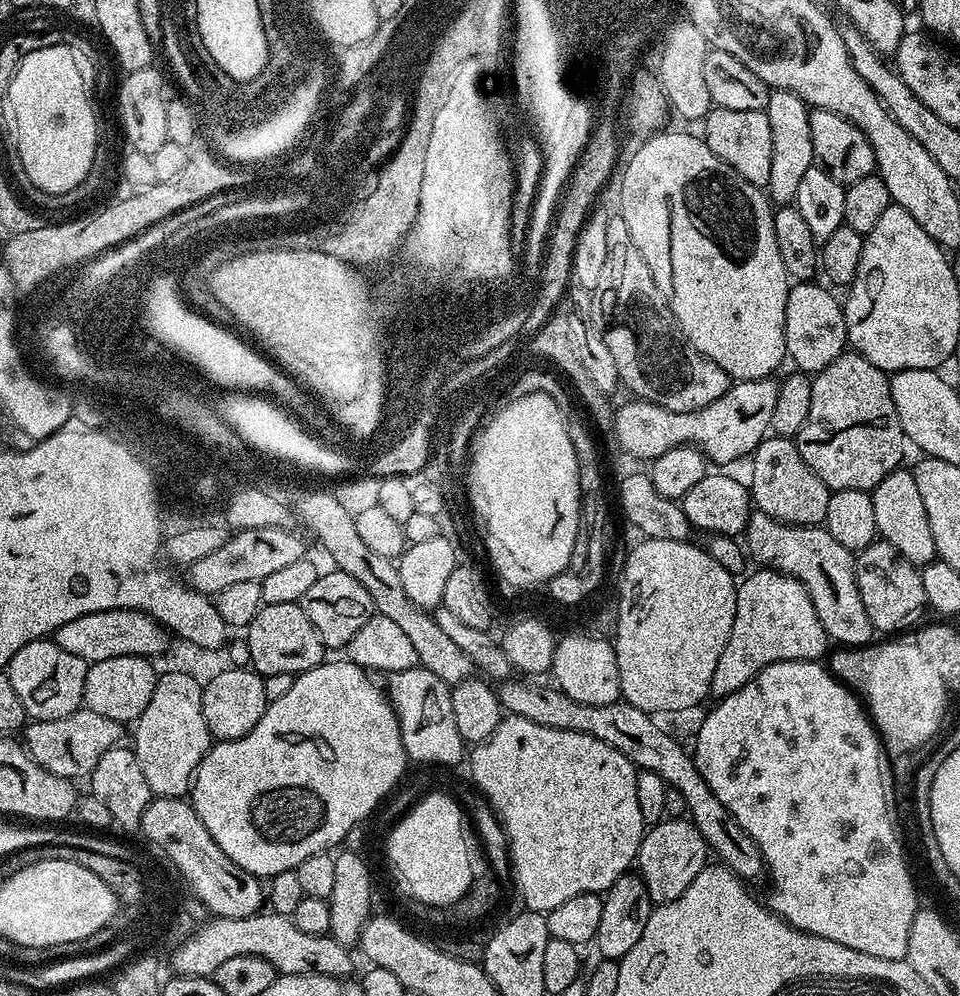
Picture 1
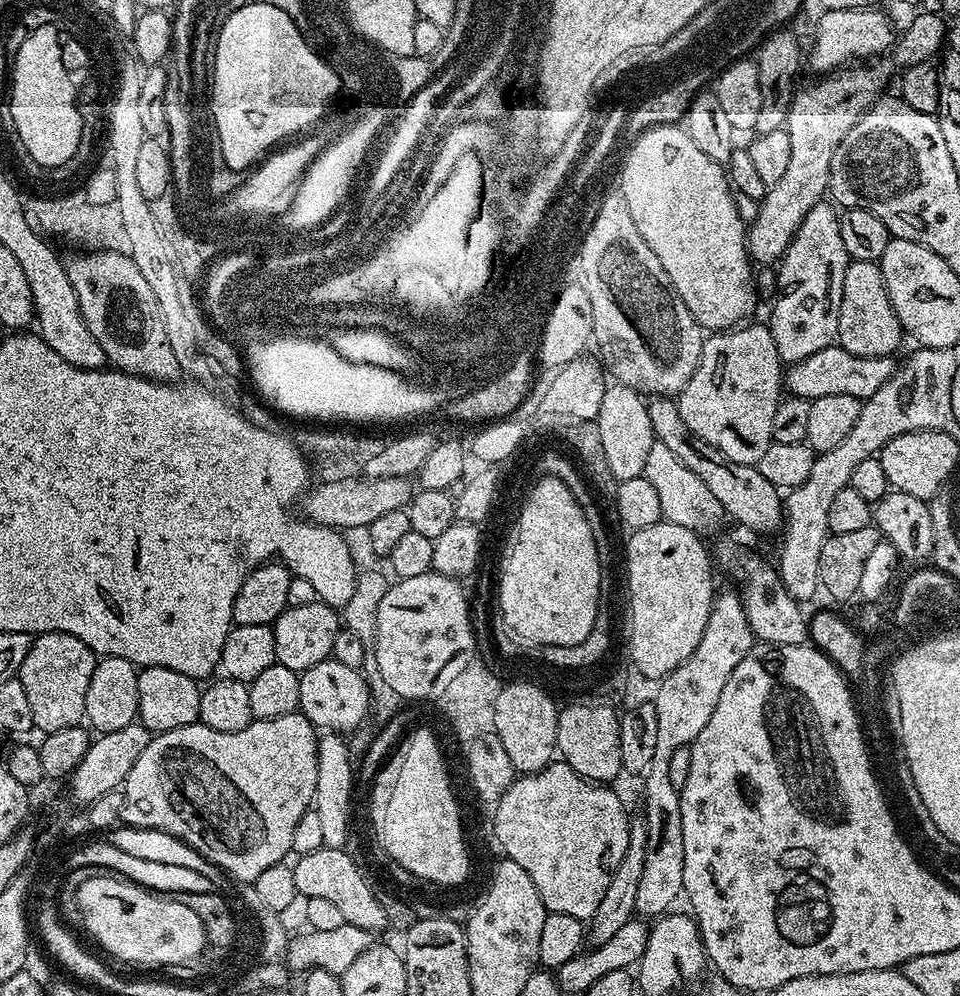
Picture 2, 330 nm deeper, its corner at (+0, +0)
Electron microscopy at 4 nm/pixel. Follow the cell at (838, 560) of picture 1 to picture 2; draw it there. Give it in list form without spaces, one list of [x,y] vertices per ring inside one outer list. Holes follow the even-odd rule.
[[[657,396],[647,401],[647,408],[655,443],[669,448],[674,453],[674,458],[678,458],[678,462],[686,466],[686,470],[698,474],[698,478],[702,478],[702,482],[710,486],[710,494],[718,498],[729,517],[732,515],[742,527],[749,528],[752,532],[781,531],[784,523],[784,500],[781,489],[766,482],[766,478],[762,478],[755,466],[727,460],[722,450],[718,450],[718,446],[710,446],[710,442],[698,438],[694,430],[686,426],[680,413],[680,405],[675,399]]]

